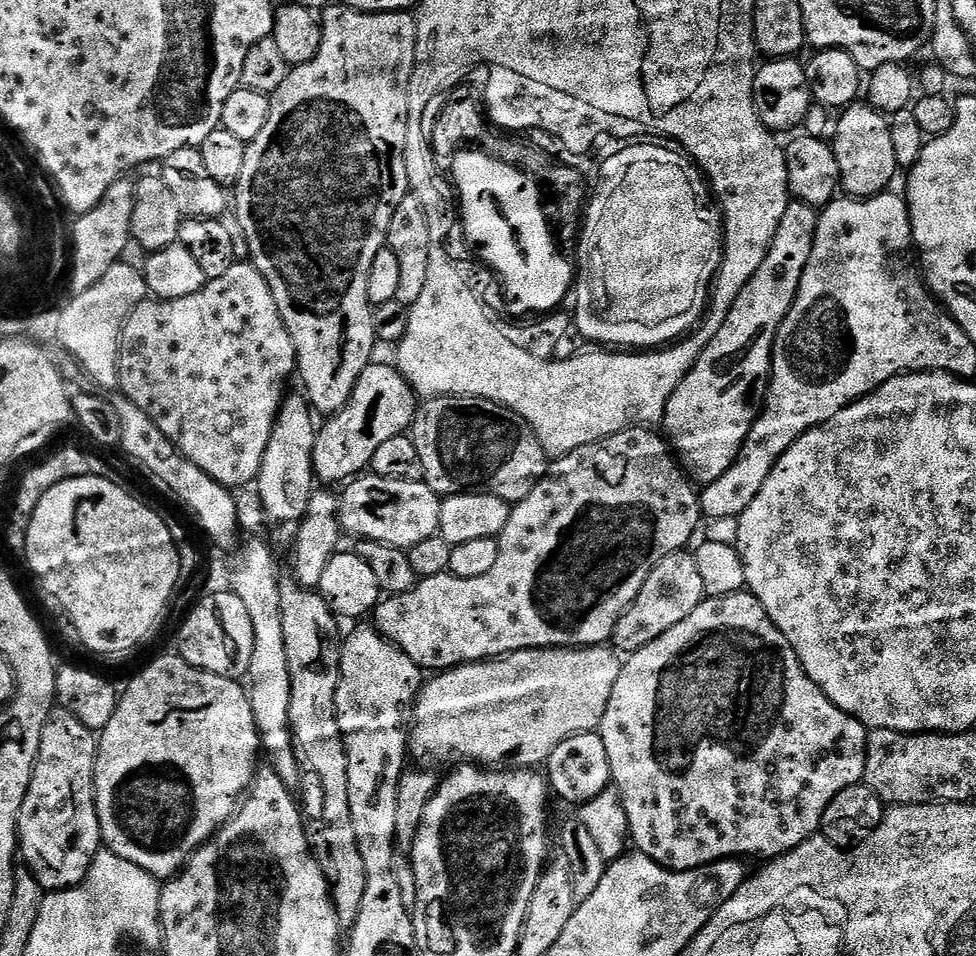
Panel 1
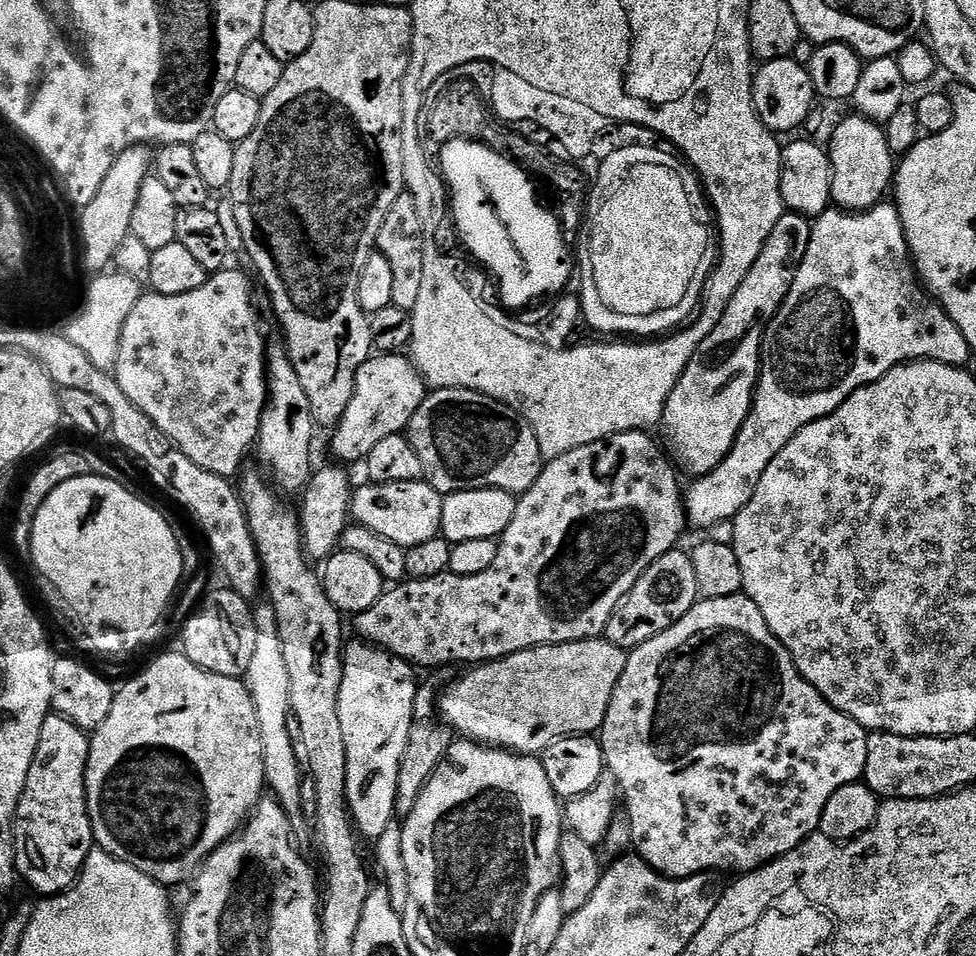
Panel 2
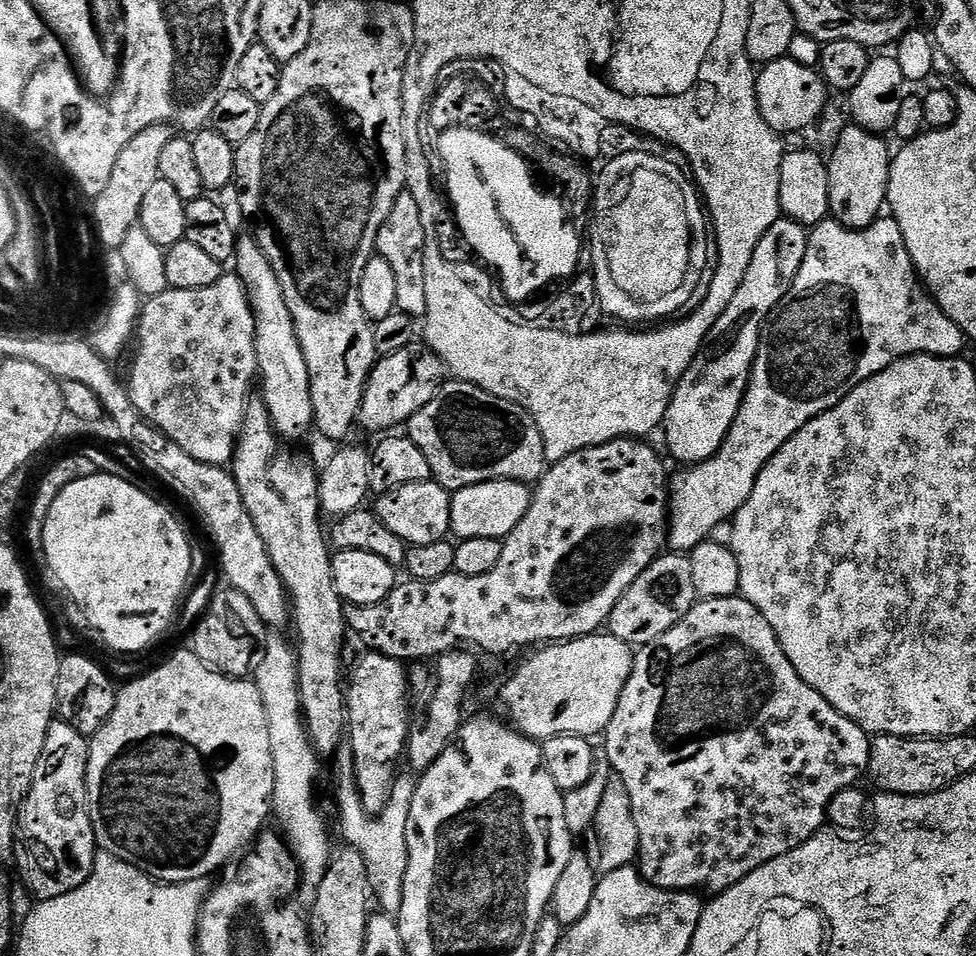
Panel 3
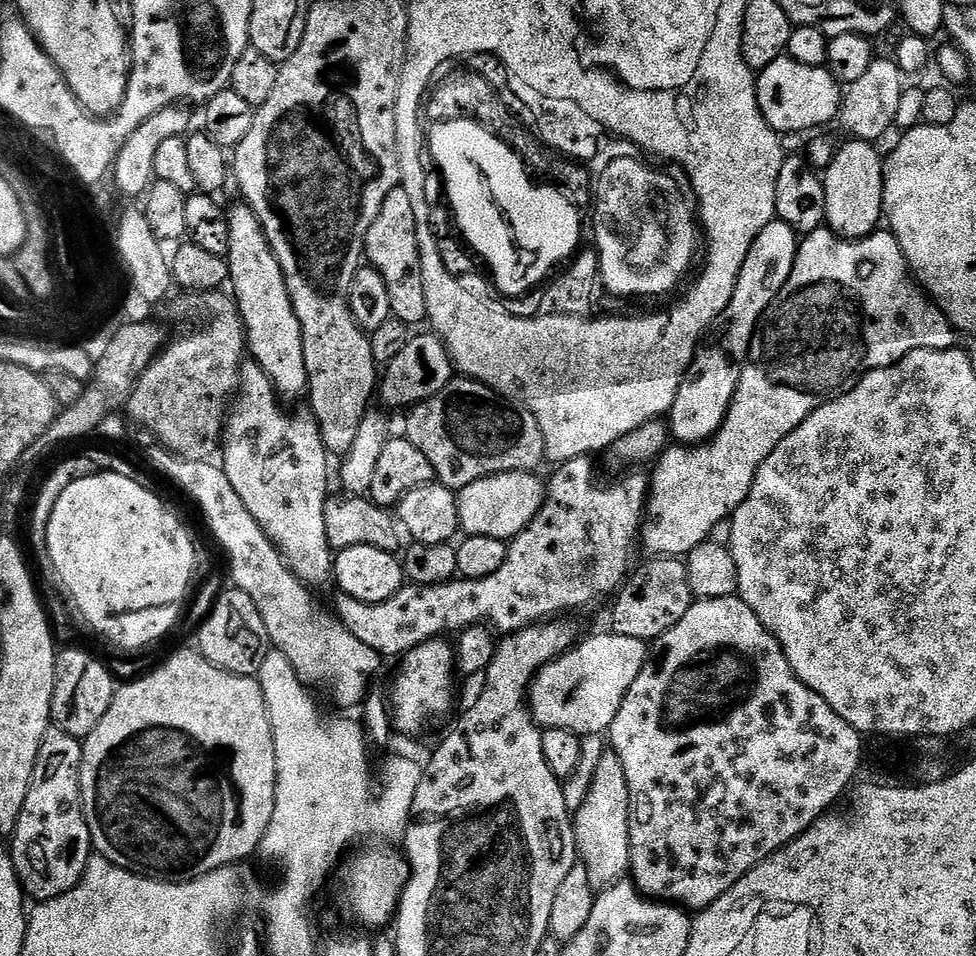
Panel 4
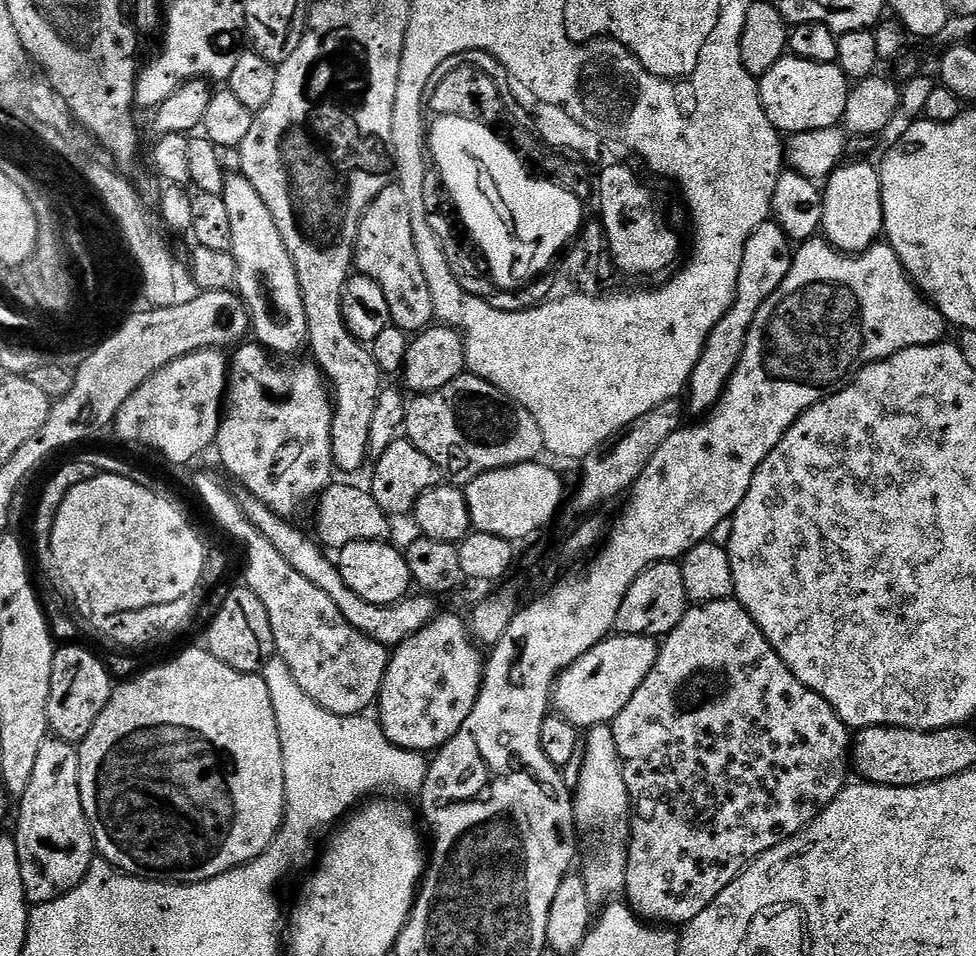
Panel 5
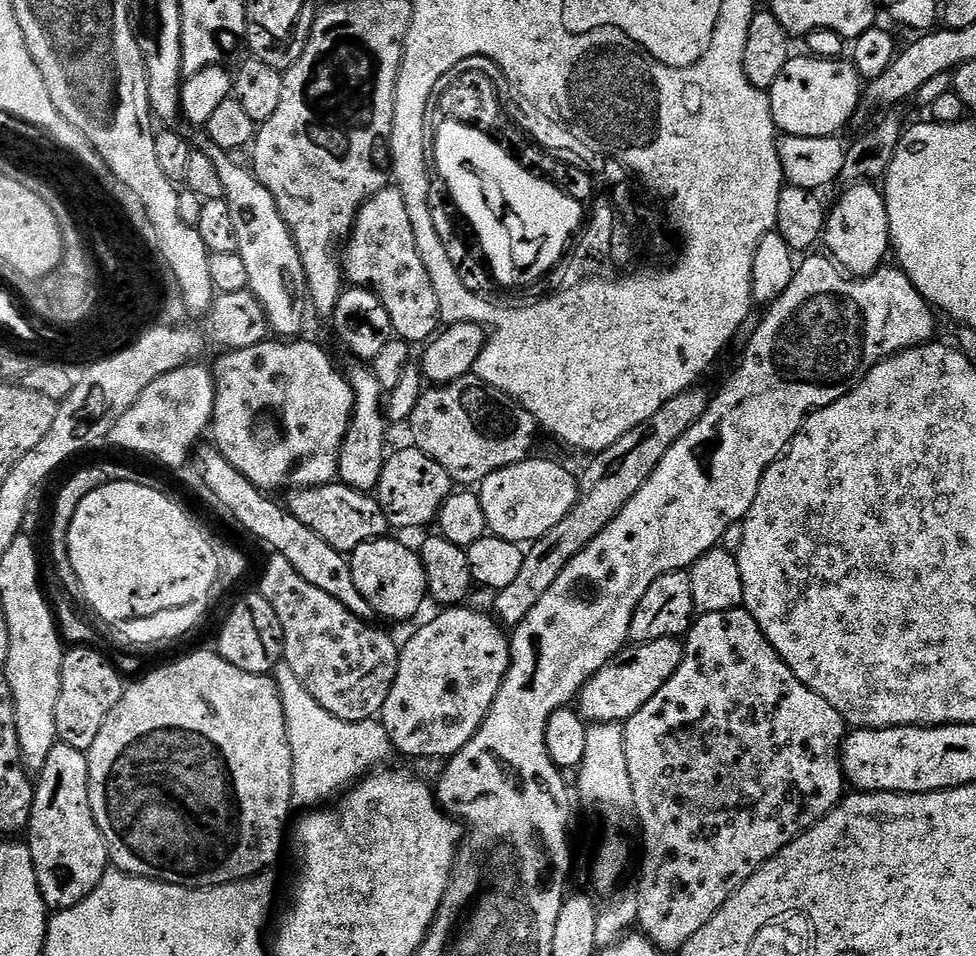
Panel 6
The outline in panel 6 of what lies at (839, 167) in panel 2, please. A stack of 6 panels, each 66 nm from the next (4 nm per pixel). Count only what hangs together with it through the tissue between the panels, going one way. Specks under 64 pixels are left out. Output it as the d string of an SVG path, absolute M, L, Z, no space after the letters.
M852 182L847 186L848 189L836 200L836 205L831 205L824 222L824 231L822 233L822 244L825 244L827 255L845 273L859 278L875 271L885 260L884 255L889 255L890 241L888 239L888 215L886 214L886 202L884 201L883 191L876 188L872 182Z

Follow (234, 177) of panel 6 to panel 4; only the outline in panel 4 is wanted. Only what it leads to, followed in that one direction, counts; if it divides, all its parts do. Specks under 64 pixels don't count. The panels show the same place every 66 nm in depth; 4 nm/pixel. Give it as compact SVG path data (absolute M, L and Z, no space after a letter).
M237 202L233 208L227 209L227 214L230 246L226 259L230 292L244 324L247 351L270 378L277 397L305 395L308 375L302 350L302 326L298 314L294 314L278 258L274 258L262 226L248 204Z

